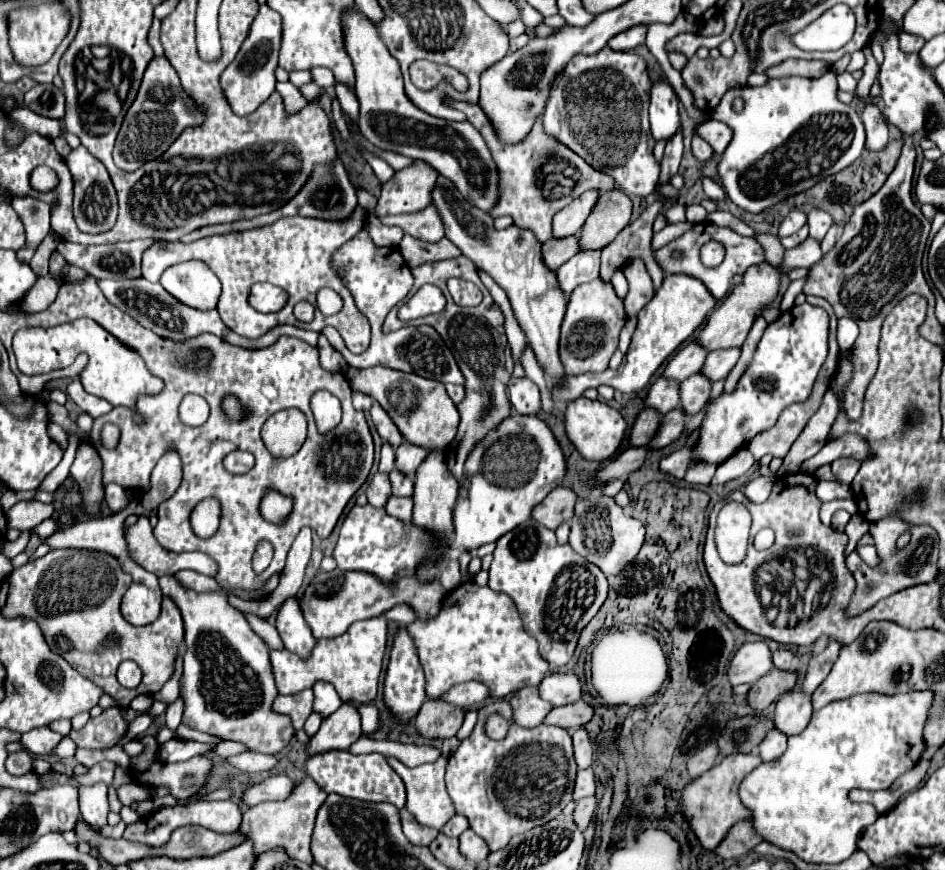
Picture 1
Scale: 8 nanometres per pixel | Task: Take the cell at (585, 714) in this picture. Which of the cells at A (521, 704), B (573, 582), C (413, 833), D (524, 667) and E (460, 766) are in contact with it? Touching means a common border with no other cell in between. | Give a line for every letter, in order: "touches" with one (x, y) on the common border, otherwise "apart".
A: touches (547, 714)
B: apart
C: apart
D: apart
E: touches (557, 726)

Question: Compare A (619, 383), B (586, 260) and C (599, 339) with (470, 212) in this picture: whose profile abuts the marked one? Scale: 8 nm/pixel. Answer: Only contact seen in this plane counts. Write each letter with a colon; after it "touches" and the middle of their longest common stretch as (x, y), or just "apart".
A: touches (559, 383)
B: touches (559, 285)
C: touches (559, 338)

